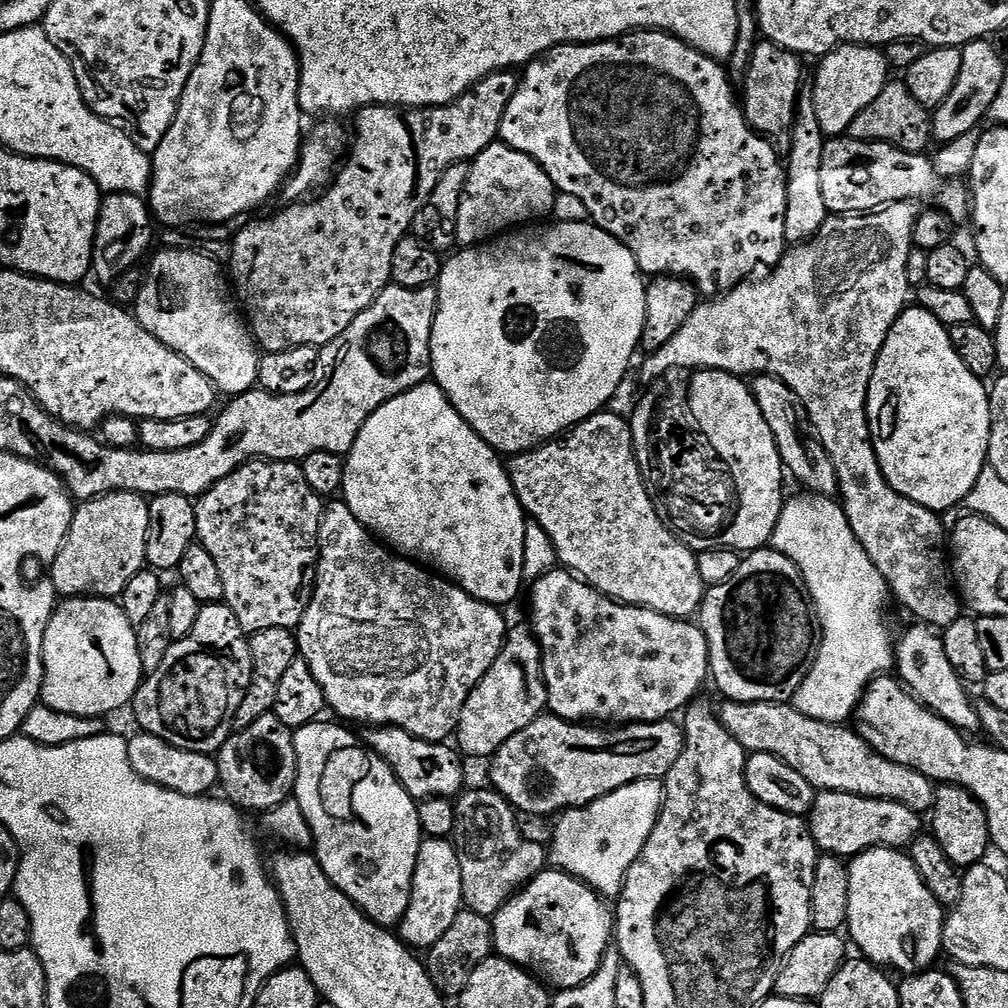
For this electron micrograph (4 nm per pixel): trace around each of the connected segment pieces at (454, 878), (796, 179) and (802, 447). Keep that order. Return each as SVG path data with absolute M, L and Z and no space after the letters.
M448 838L421 839L410 890L410 906L406 906L406 914L398 925L400 939L413 950L432 948L434 942L438 942L438 938L446 934L446 930L454 923L454 918L458 918L463 908L462 866L458 862L455 843Z
M804 90L796 101L796 115L792 117L792 130L786 156L786 241L789 245L805 244L812 240L830 215L822 198L822 154L826 137L818 126L818 114L814 110L811 91Z
M757 374L751 377L750 387L754 402L758 402L758 410L762 410L762 418L766 418L766 426L770 426L770 434L774 434L774 442L780 451L780 461L784 463L787 475L792 476L801 484L801 489L814 496L835 497L840 491L838 474L834 474L834 462L818 447L815 439L800 436L800 420L802 424L802 409L800 400L786 386L786 382L777 376Z

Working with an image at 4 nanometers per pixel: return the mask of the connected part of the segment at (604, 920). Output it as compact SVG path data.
M542 871L491 917L495 951L553 989L582 986L600 969L614 940L614 916L604 904L605 897L568 872Z

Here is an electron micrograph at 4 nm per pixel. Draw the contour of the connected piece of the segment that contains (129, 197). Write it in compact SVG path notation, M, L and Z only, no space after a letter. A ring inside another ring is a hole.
M109 191L100 201L100 213L92 247L91 275L97 276L105 286L111 286L120 276L137 267L149 255L152 224L154 225L154 217L144 196Z

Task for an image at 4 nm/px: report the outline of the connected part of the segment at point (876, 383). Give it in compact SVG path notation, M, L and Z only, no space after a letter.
M918 306L905 307L894 322L894 326L878 354L874 374L870 378L870 390L868 391L868 425L872 435L872 445L876 451L884 480L890 482L890 486L894 490L898 490L898 494L910 498L910 502L918 502L918 506L929 508L937 514L944 514L947 508L952 508L955 504L957 506L963 505L964 499L970 494L970 490L974 490L974 482L978 482L978 474L982 474L982 470L988 463L992 407L988 401L989 389L986 384L984 388L984 384L985 381L981 377L970 374L970 370L966 370L962 358L958 358L958 354L952 345L951 331L945 328L942 322L938 322L938 318L934 318L934 314L926 314L926 310L922 310Z

